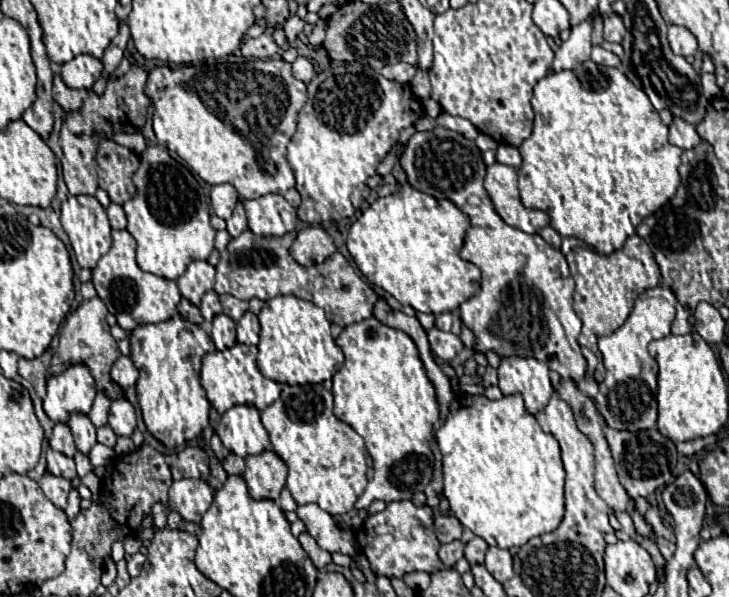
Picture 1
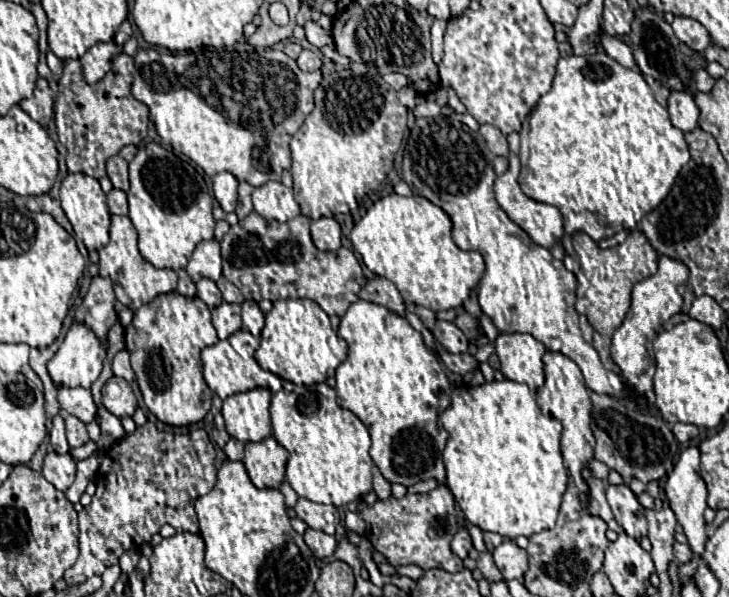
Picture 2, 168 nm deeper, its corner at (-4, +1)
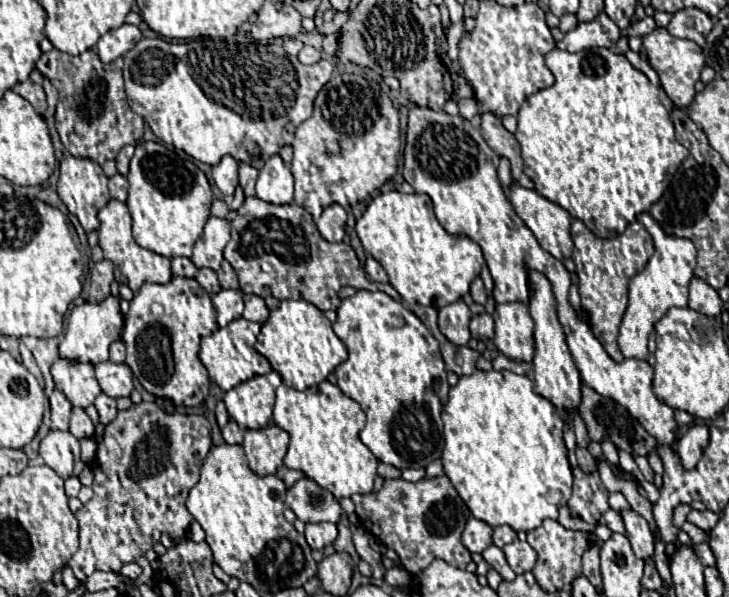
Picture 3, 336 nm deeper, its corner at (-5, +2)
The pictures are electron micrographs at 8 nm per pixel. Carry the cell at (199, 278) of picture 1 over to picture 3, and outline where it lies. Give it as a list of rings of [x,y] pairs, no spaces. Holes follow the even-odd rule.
[[[210,216],[204,224],[202,236],[196,240],[192,262],[198,268],[220,270],[222,252],[224,252],[224,246],[228,244],[228,240],[230,240],[230,222],[226,218]]]

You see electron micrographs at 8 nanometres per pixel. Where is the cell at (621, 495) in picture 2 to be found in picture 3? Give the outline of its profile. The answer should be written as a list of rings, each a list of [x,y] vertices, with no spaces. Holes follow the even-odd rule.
[[[634,510],[622,512],[622,518],[626,524],[626,538],[630,540],[634,554],[644,562],[650,560],[654,556],[654,538],[650,534],[648,522]]]

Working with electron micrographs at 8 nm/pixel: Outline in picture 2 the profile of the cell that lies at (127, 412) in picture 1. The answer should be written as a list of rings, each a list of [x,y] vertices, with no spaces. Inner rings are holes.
[[[111,377],[103,387],[103,405],[115,417],[133,417],[137,409],[137,399],[129,387],[129,383],[121,377]]]

